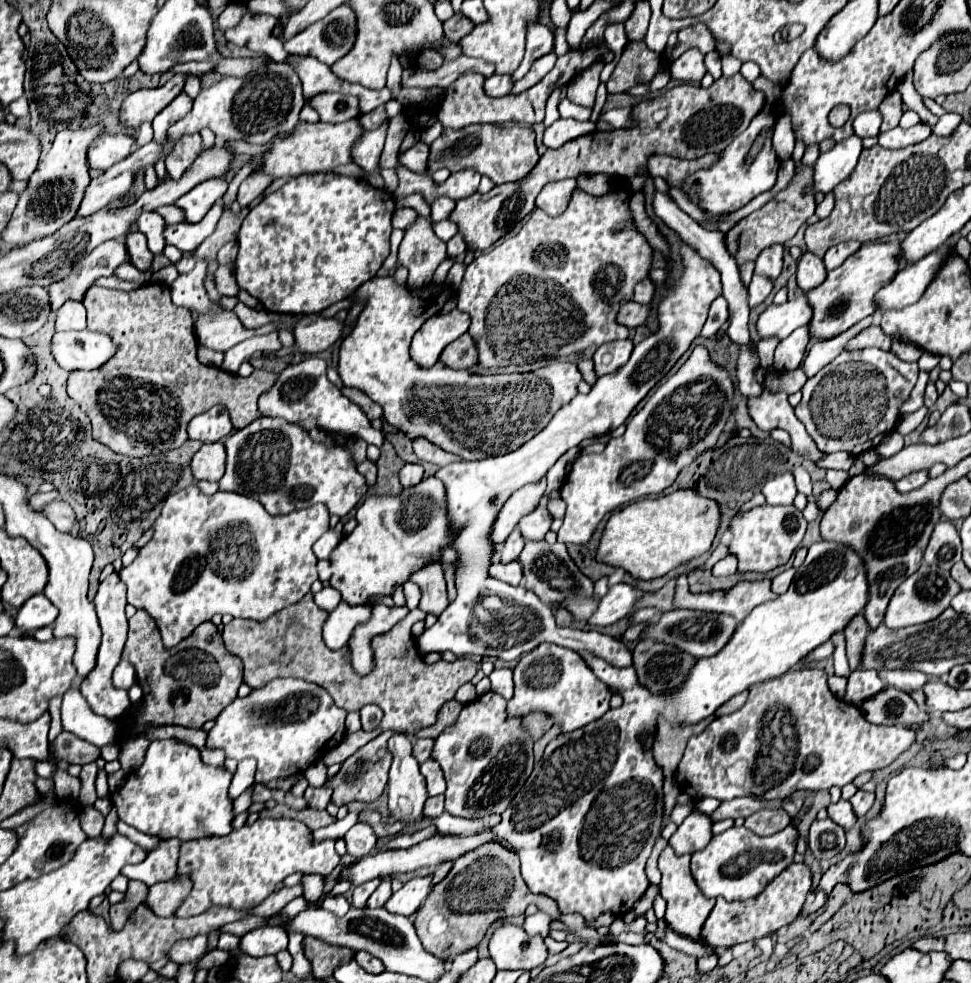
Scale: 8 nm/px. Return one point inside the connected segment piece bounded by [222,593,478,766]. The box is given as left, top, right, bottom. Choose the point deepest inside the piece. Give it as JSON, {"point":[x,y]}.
{"point":[289,644]}

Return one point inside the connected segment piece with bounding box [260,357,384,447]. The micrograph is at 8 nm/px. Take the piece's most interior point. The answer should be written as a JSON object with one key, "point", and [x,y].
{"point":[302,394]}

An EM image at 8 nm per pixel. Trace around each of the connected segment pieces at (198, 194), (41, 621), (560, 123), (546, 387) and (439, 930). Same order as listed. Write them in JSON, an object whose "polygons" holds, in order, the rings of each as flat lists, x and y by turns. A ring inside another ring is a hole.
{"polygons":[[[208,179,182,195,174,205,184,211,184,223,198,223,210,211,210,207,222,199,228,183,225,179]],[[34,595,18,609,16,629,20,635,32,635,36,629,52,625,56,615,58,609,50,603,50,599,46,599,46,595]],[[558,119,554,121,546,131,544,131,544,139,542,143,548,149,558,149,564,143,590,135,596,131,596,125,592,121,574,121,574,119]],[[374,277,364,283,356,295,366,303,360,313,356,327,350,337,346,337,340,345,340,361,338,375,346,387,354,387,366,393,374,403,384,409,384,419,398,431,402,431,408,439,424,437,436,447,462,457,464,461,480,461,494,455,506,455,510,451,520,449,526,441,530,441,536,433,540,433,554,413,570,403,576,397,576,385,582,381,580,371,574,363,552,363,540,367,530,373,510,373,510,375,476,375,468,371,454,371,446,367,442,361,434,363,430,369,416,365,408,353,410,341,414,333,422,327,422,323,434,315,438,315,446,301,454,297,454,289,446,283,426,283,418,289,408,285,398,285,394,277]],[[490,841,454,861,450,875,446,875,438,887,430,889,426,903,416,911,414,927,420,941,428,943,424,945,426,951,436,953,440,959,448,959,470,947,476,947,482,941,486,929,496,919,506,915,520,915,530,903,536,903,540,911,560,919,554,901,546,899,544,895,530,895,526,883,520,877,518,855]]]}

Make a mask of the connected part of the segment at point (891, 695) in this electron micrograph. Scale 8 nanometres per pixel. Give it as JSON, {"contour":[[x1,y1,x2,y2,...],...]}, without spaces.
{"contour":[[892,687,864,701,860,711,874,725,924,725,928,721,928,713,920,711,908,693]]}

